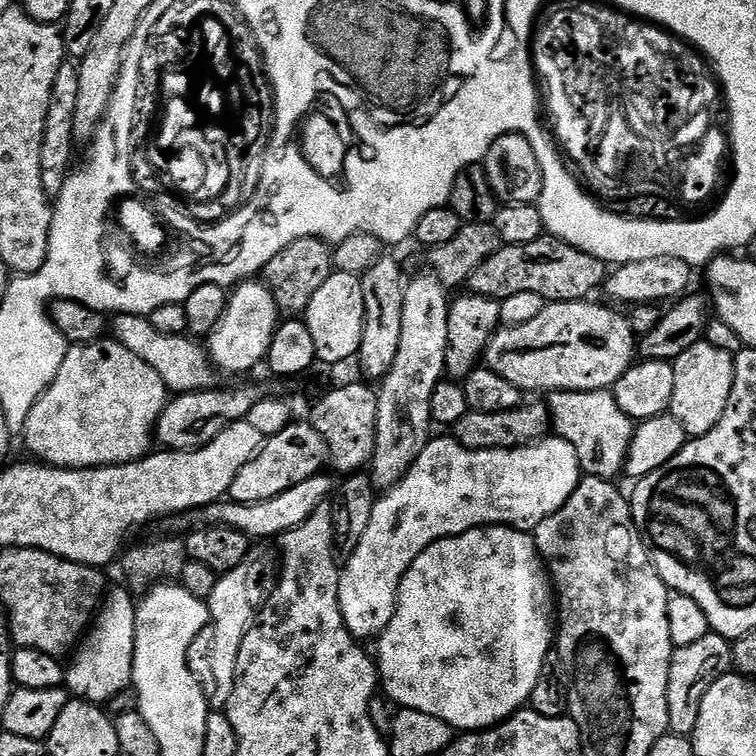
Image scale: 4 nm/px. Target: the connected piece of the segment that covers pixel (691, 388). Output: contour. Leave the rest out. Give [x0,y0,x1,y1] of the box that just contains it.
[670,342,734,437]

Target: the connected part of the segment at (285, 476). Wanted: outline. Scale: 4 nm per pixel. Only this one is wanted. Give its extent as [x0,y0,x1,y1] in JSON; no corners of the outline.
[228,422,326,504]

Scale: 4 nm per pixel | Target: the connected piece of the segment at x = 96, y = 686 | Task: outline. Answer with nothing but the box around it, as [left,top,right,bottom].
[66,591,137,706]

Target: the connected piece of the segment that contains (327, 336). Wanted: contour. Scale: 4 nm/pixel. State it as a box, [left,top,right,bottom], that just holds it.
[302,270,366,364]

